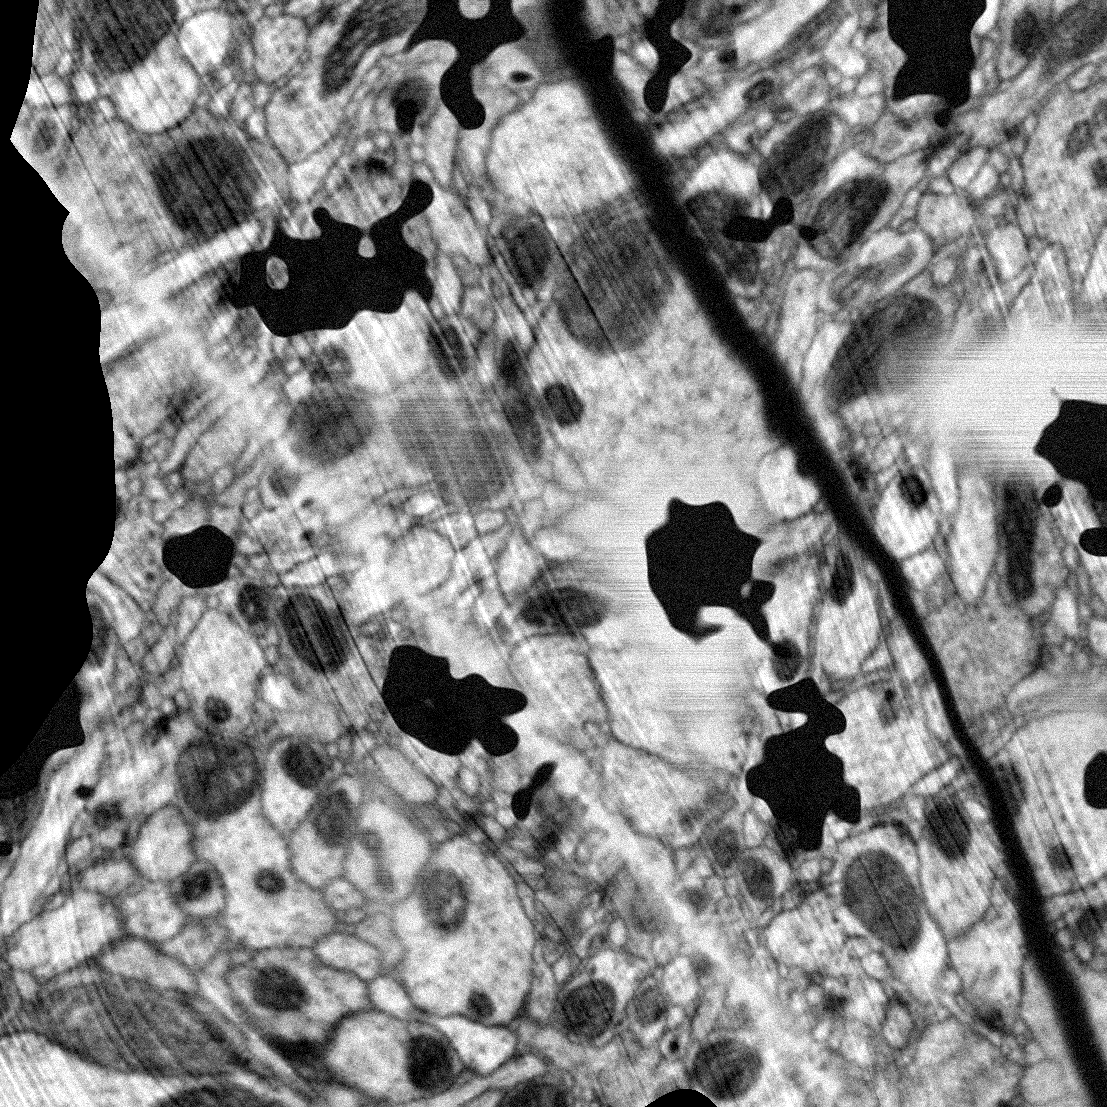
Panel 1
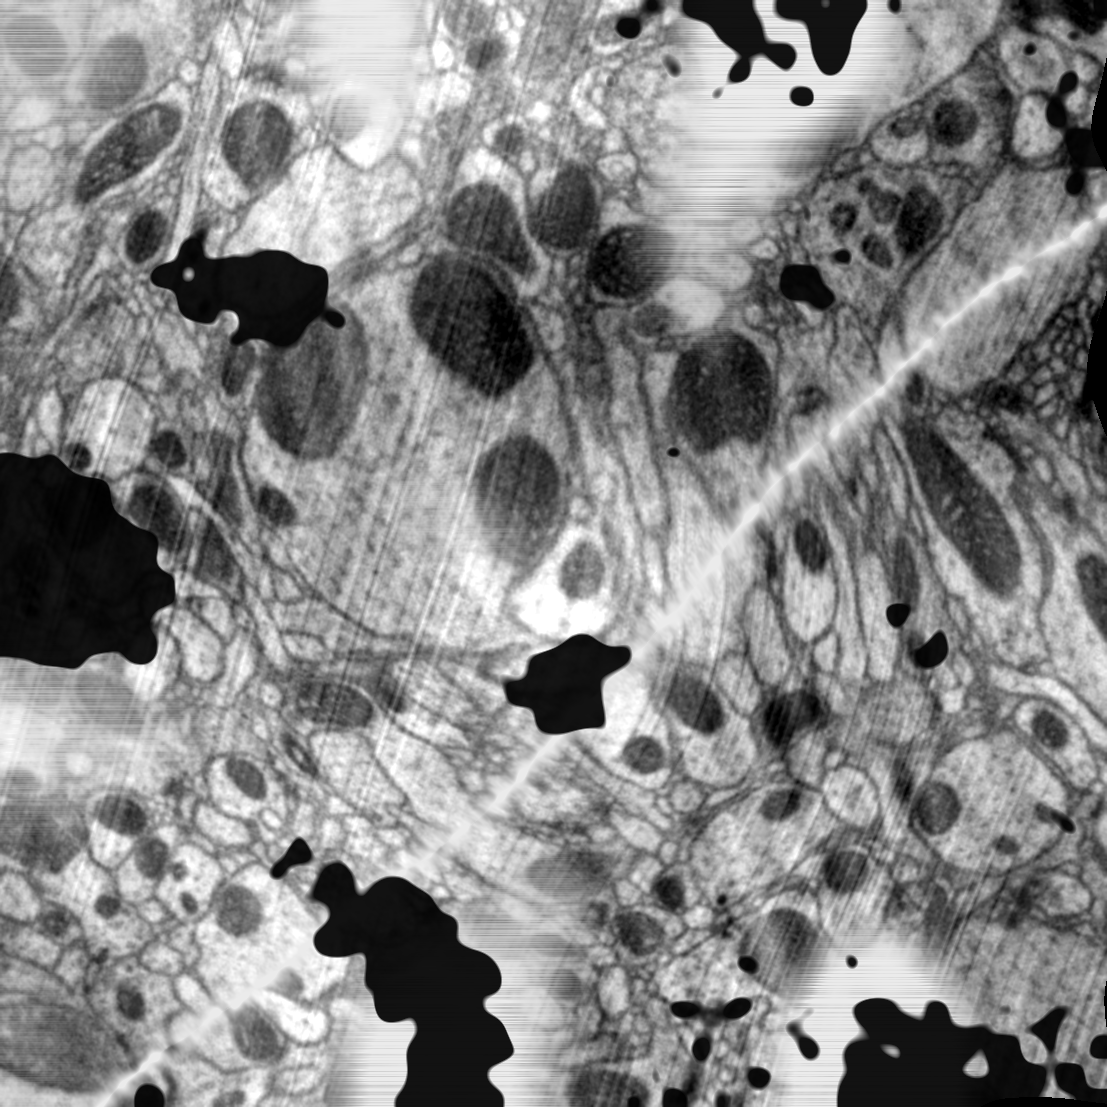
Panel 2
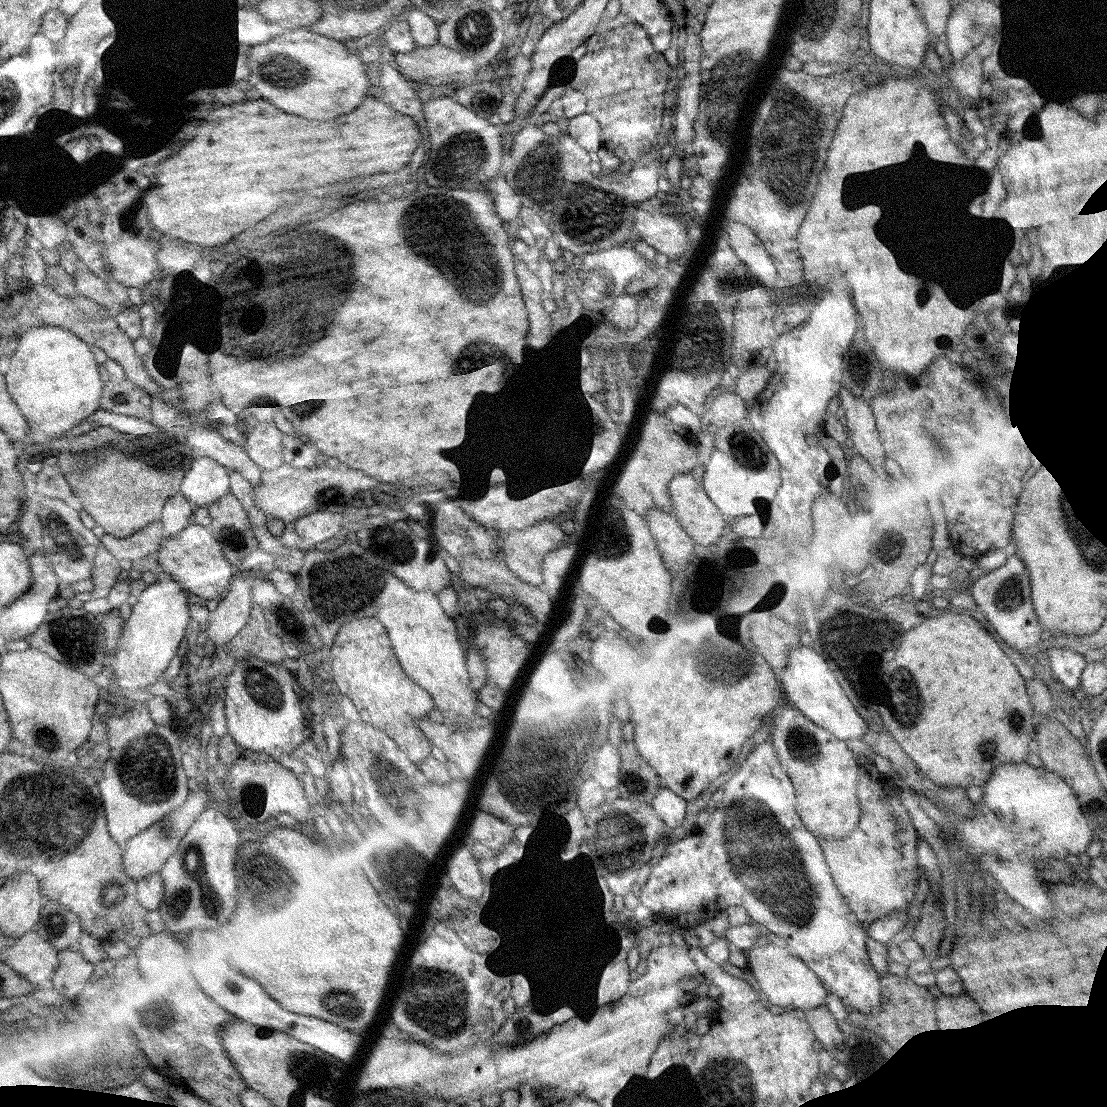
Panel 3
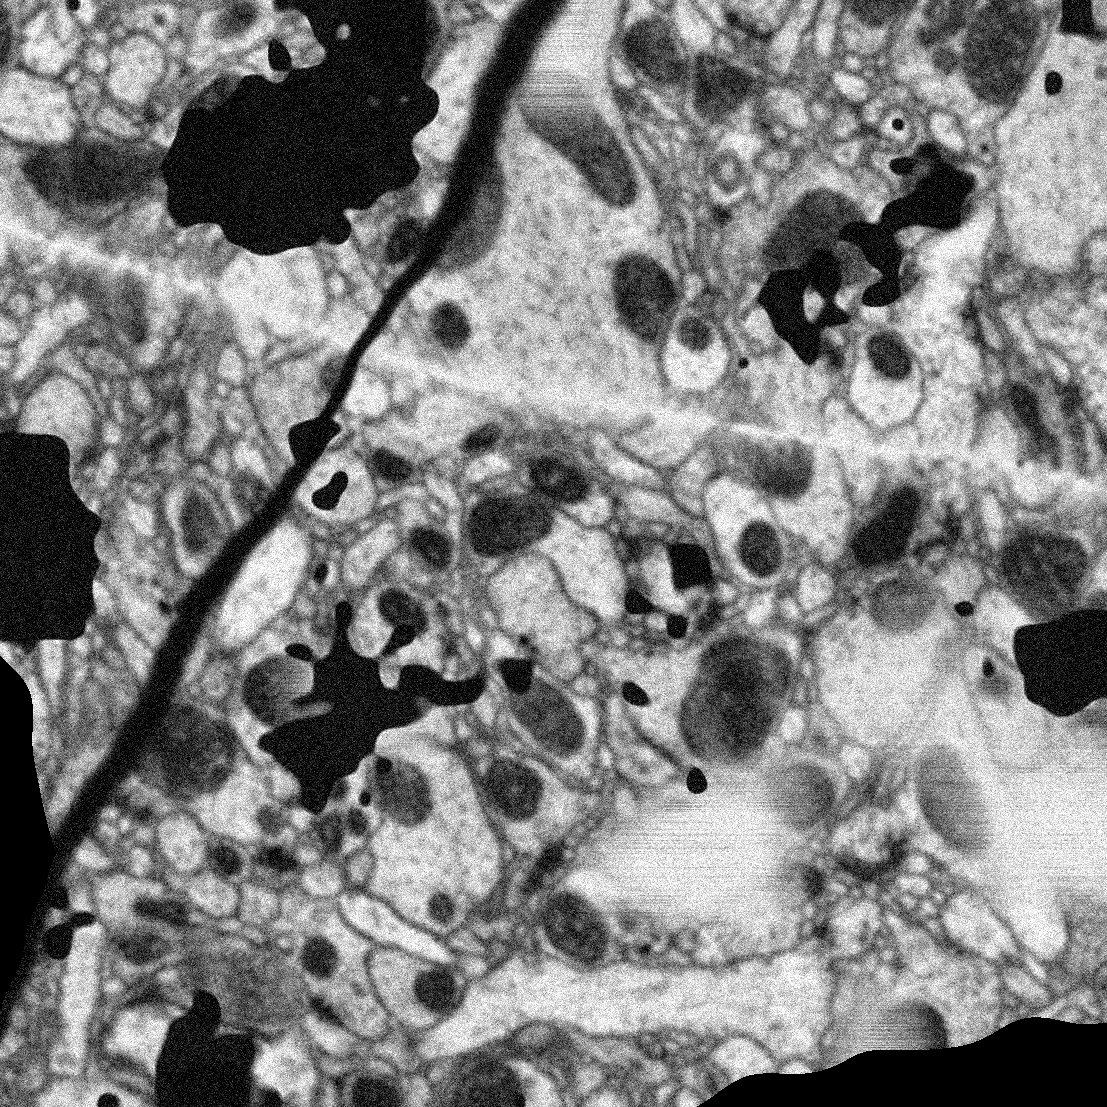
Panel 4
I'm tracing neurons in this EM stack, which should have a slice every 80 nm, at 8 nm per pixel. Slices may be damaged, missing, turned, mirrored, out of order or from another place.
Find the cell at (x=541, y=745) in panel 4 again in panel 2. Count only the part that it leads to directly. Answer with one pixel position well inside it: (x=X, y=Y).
(x=364, y=846)

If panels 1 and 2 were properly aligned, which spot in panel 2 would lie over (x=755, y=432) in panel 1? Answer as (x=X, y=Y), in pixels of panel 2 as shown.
(x=479, y=551)

